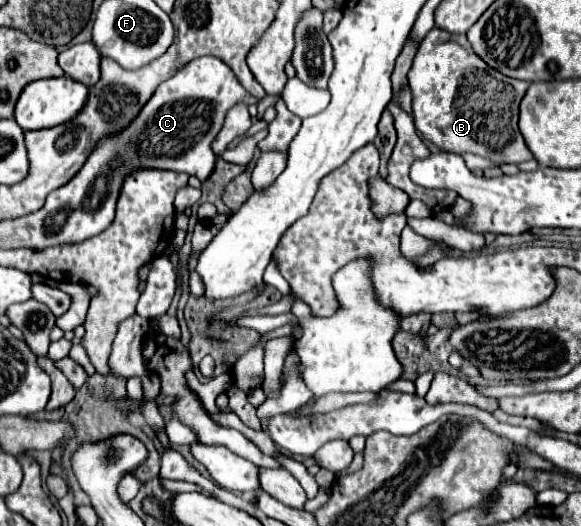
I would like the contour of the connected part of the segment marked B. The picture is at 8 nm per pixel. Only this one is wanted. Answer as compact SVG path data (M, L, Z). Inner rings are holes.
M432 28L420 42L408 72L408 84L412 90L416 128L440 150L452 154L470 152L498 164L532 160L532 152L518 130L518 106L530 84L492 70L478 54L474 54L464 34Z

